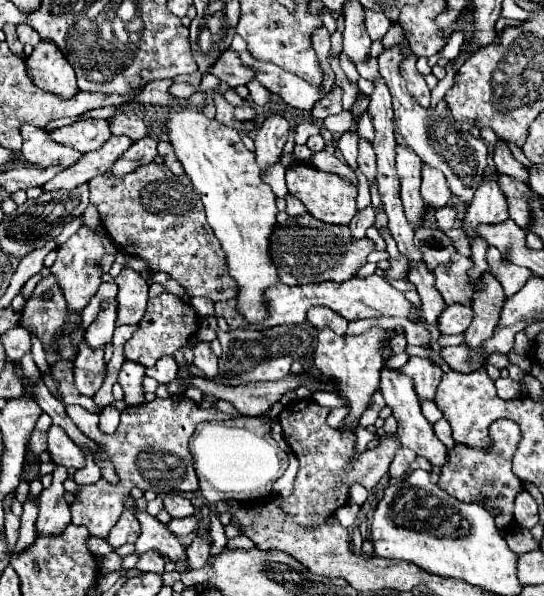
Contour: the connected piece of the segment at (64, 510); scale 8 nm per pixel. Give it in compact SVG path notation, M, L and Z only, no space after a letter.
M57 465L53 471L53 483L49 489L41 491L41 505L37 517L39 535L61 535L61 531L71 523L69 505L65 501L63 483L69 477L67 469Z

